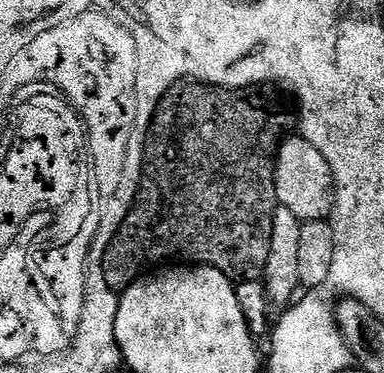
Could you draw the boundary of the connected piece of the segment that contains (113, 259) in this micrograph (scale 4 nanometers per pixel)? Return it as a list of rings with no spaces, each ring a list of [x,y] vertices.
[[[182,81],[167,88],[145,137],[145,166],[133,208],[113,234],[107,253],[103,253],[101,272],[111,290],[125,291],[154,265],[166,261],[214,267],[234,281],[257,279],[264,272],[271,253],[273,213],[279,206],[273,180],[275,160],[277,148],[286,138],[289,119],[279,104],[269,104],[257,94],[261,93],[196,81]]]

